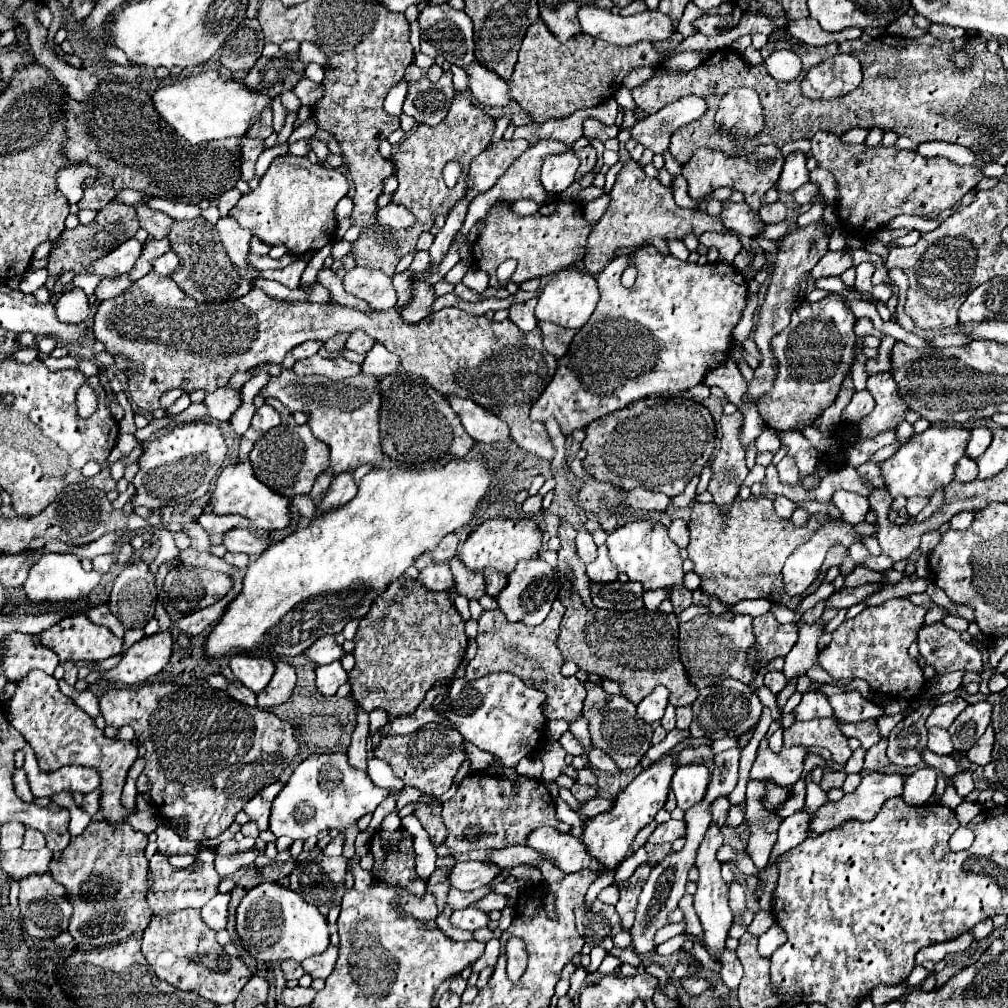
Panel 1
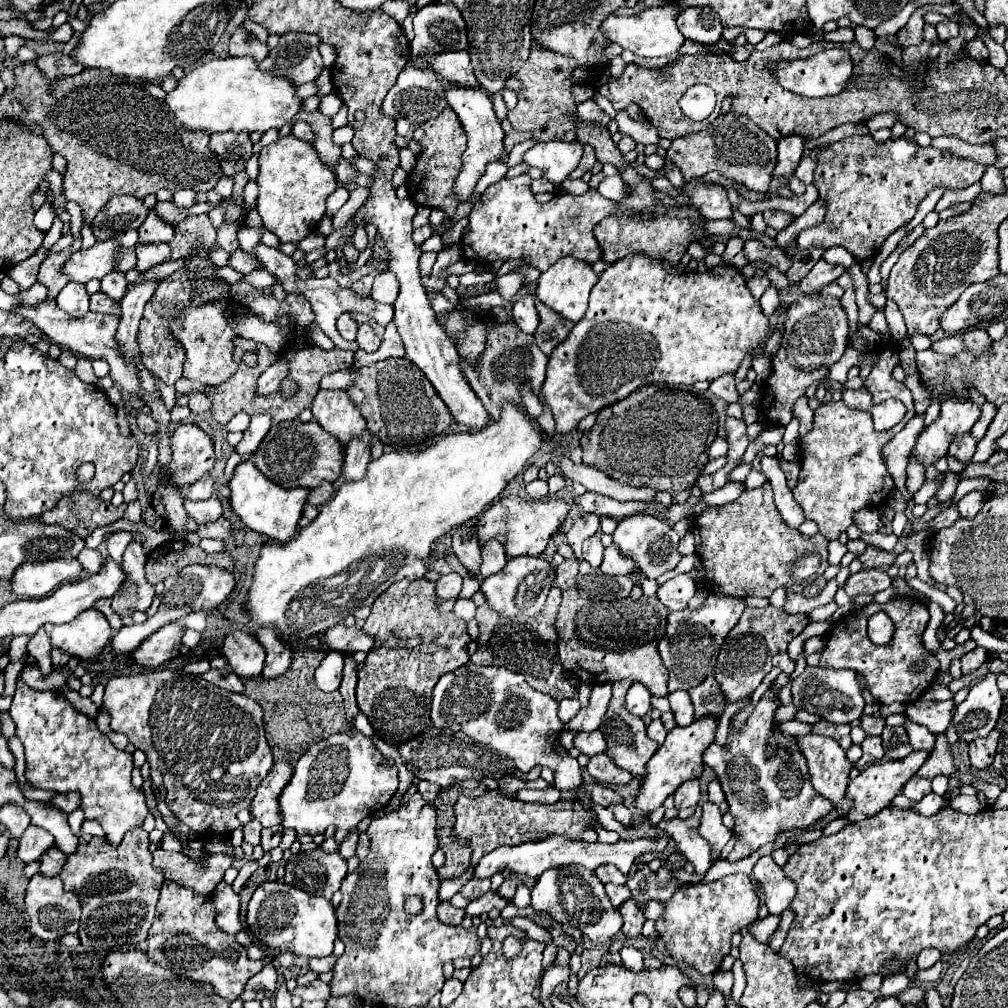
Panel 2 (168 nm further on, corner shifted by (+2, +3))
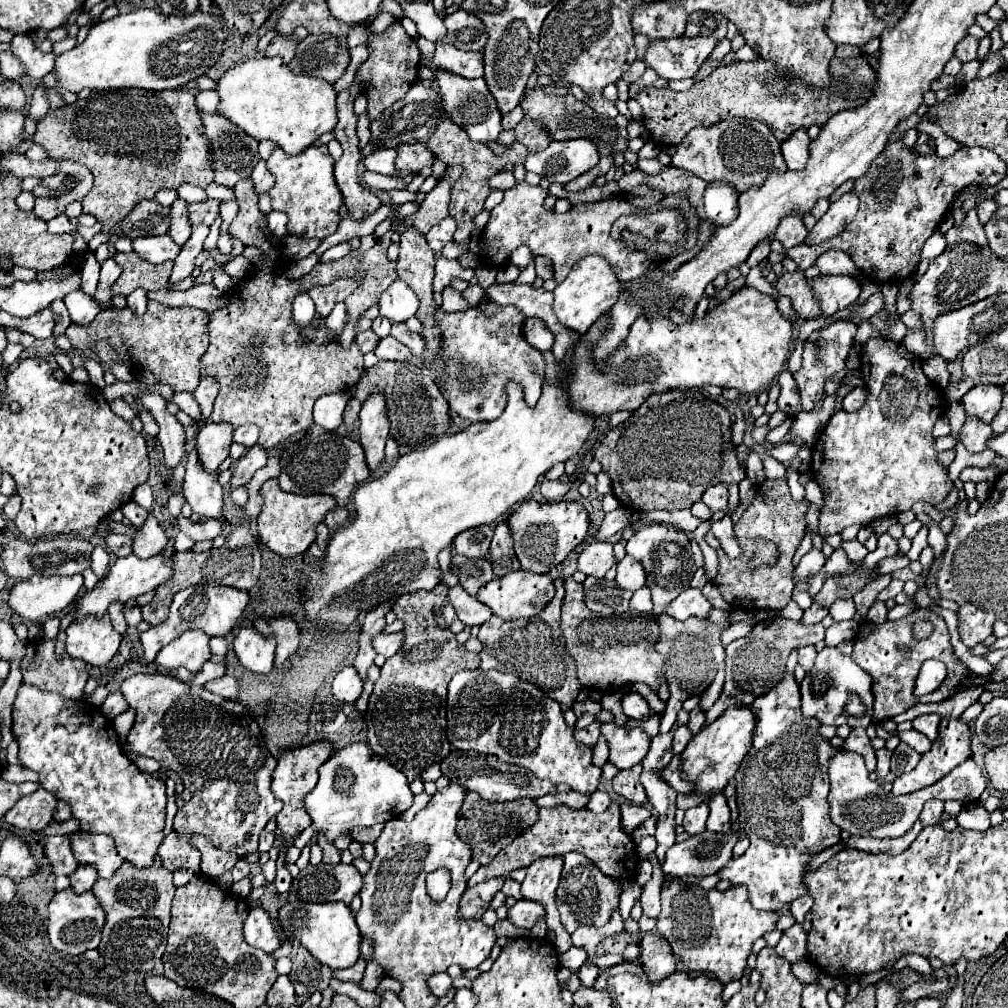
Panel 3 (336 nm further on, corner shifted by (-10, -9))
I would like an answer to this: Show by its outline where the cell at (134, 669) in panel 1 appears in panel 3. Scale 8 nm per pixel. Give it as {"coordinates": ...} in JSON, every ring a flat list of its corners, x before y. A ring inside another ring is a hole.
{"coordinates":[[184,631,158,653,154,663,162,669,186,667,190,673,198,673,212,657,208,641,210,637,200,631]]}

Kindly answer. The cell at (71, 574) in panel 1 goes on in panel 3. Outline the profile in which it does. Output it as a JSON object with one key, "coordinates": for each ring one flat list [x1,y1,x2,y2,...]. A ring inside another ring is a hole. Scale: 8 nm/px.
{"coordinates":[[82,575,30,577,10,589,8,605,24,621,40,621,68,609,82,589]]}

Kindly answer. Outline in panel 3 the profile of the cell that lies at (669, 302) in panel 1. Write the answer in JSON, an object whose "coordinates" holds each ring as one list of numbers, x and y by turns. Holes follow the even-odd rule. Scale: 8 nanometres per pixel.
{"coordinates":[[742,287,738,293,734,293,728,301,724,301,720,307,714,311,708,311,704,319,696,323,684,323,684,325,674,325,670,319,648,319,642,317,640,321,634,321,630,335,624,339,620,349,614,353,614,357,608,357,608,369,602,373,594,357,590,353,590,347,594,341,600,339,600,333,606,325,608,317,602,315,596,325,582,337,582,343,576,347,574,357,572,357,572,373,566,381,566,389,572,401,574,409,580,409,584,413,592,413,594,417,614,413,614,411,636,411,636,407,642,405,646,397,652,393,662,393,670,389,698,389,706,383,718,385,718,387,734,387,740,393,760,393,766,391,774,383,774,379,784,371,784,365,790,357,792,349,792,321,778,311,776,301,760,293,758,289,752,287]]}

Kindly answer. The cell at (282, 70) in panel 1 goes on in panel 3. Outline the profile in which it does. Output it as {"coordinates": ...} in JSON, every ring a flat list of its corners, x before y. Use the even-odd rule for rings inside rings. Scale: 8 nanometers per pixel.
{"coordinates":[[308,35,300,41,296,57,290,61,294,73,308,73,314,77,324,77,326,81,338,81,350,63,350,53,346,37,334,35]]}

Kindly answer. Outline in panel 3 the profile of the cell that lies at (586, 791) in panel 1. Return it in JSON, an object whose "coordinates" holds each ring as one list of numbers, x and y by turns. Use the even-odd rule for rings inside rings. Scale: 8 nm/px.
{"coordinates":[[624,803,620,811,622,811,622,829,626,829,626,833,636,831,636,827,650,817,650,811,646,807,638,807,632,803]]}

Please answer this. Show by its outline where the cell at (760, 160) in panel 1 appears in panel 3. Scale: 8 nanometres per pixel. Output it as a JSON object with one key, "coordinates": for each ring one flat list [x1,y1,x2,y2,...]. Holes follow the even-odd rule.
{"coordinates":[[742,117,724,119,712,127,694,127,676,147,672,165,694,173,708,183,732,183,736,191,764,183,774,171,786,171,786,163,780,153,780,141,774,137,774,133,764,123]]}

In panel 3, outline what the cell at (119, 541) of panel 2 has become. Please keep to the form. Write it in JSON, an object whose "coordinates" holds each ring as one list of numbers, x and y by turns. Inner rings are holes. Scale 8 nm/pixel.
{"coordinates":[[106,535,106,549,116,557,126,557,132,553,132,537,130,535]]}

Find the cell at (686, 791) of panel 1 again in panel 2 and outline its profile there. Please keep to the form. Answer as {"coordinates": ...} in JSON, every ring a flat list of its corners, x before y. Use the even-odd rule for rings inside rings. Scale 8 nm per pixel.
{"coordinates":[[690,779,686,783,682,783,676,793,674,793,674,805,680,807,694,807,700,801,700,781,698,779]]}

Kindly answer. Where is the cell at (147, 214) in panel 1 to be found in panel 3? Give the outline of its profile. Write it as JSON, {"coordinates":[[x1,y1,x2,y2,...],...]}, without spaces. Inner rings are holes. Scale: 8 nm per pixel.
{"coordinates":[[206,199,202,203,192,203,188,209,192,225,198,225,198,223,212,225,218,217,218,205,220,205,218,199]]}

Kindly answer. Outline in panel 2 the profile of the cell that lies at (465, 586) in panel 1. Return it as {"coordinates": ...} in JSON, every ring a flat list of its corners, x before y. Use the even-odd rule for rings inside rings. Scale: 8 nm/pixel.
{"coordinates":[[470,523,460,525,452,535,452,551,472,577,480,577,480,545,476,541,476,527]]}

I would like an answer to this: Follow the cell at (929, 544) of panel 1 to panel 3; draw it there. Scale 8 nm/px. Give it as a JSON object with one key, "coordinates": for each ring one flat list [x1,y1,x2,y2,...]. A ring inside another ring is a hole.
{"coordinates":[[966,467,962,473,960,473,960,481,974,481,974,483,980,483,980,481,988,481,988,483,994,483,994,477,1000,475,1000,469,978,469,978,467]]}

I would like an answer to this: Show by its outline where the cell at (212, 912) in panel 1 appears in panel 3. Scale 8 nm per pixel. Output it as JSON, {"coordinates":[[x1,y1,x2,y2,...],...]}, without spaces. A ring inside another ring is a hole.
{"coordinates":[[254,907,244,923,244,937,246,937,246,943,252,945,252,947,258,947,266,953,274,953,282,941,272,925,272,919,270,915,262,909,262,907]]}

